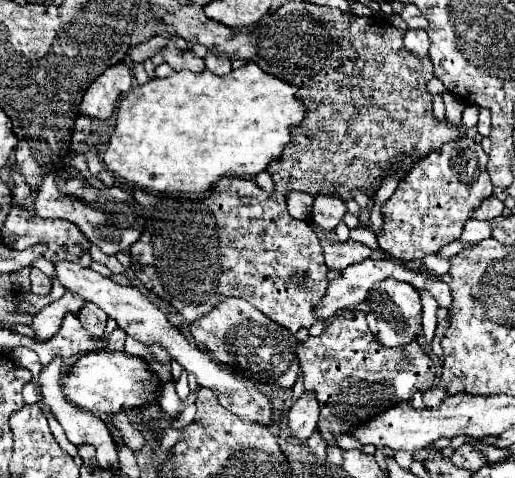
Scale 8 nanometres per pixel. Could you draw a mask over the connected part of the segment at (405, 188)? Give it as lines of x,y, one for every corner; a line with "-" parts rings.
462,135
416,163
398,185
396,193
382,205
384,225
382,235
378,237
380,249
388,251
396,259
408,261
434,255
442,245
452,243
470,219
470,211
478,207
482,199
492,195
494,185
490,181
486,161
488,155
482,145

